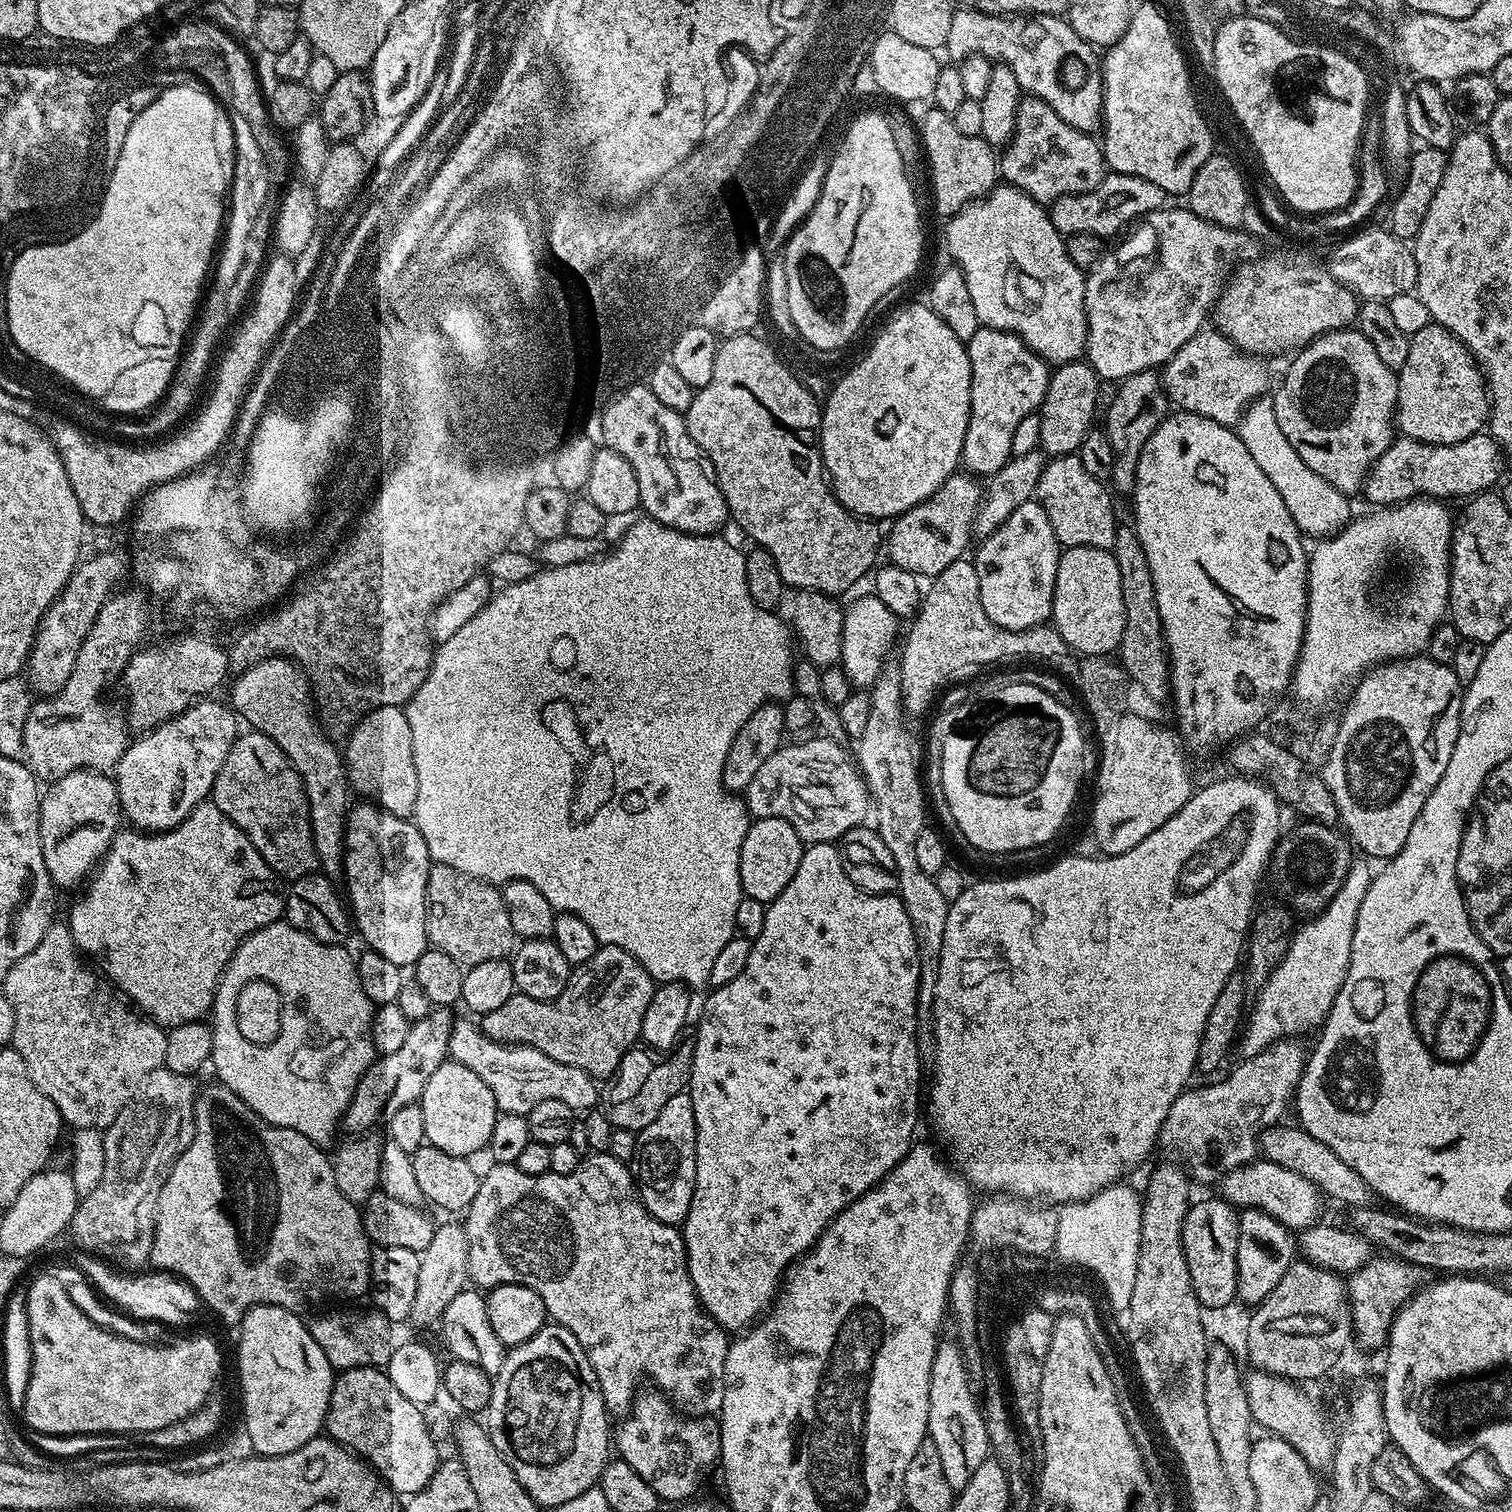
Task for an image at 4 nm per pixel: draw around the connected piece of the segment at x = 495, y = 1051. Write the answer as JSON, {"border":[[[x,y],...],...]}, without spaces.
{"border":[[[457,1019],[453,1023],[448,1054],[455,1063],[466,1066],[466,1070],[474,1070],[474,1074],[478,1074],[478,1078],[490,1086],[500,1112],[527,1116],[534,1106],[538,1106],[538,1102],[547,1100],[566,1102],[566,1106],[573,1110],[592,1110],[597,1107],[597,1081],[588,1073],[581,1068],[554,1062],[554,1058],[546,1058],[546,1054],[525,1044],[499,1044],[497,1040],[484,1035],[475,1019]]]}

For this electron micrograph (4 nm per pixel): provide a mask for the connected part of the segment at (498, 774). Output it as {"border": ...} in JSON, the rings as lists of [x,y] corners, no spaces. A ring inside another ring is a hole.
{"border":[[[643,518],[643,519],[644,519],[644,520],[640,520],[640,521],[638,521],[638,522],[637,522],[637,524],[636,524],[636,525],[634,525],[634,526],[633,526],[633,528],[632,528],[632,529],[630,529],[630,530],[629,530],[629,532],[628,532],[628,533],[626,533],[626,534],[625,534],[625,536],[624,536],[624,537],[622,537],[622,538],[621,538],[621,540],[620,540],[620,545],[618,545],[618,546],[617,546],[617,548],[616,548],[616,549],[614,549],[614,550],[613,550],[613,552],[612,552],[612,553],[610,553],[610,554],[609,554],[609,556],[607,556],[607,554],[604,554],[604,555],[601,555],[601,556],[600,556],[600,557],[599,557],[599,558],[597,558],[597,559],[594,559],[594,560],[587,560],[587,561],[586,561],[586,562],[582,562],[582,563],[581,563],[581,564],[575,564],[575,565],[574,565],[574,566],[562,566],[562,567],[561,567],[561,568],[550,568],[550,567],[545,567],[545,568],[544,568],[544,569],[543,569],[543,570],[539,570],[539,571],[538,571],[538,572],[536,572],[536,573],[535,573],[535,574],[534,574],[534,575],[533,575],[533,576],[532,576],[532,577],[527,577],[527,578],[526,578],[526,580],[525,580],[525,581],[522,581],[522,582],[518,582],[518,583],[517,583],[517,584],[509,584],[509,585],[507,585],[507,586],[504,586],[504,587],[501,587],[501,588],[500,588],[500,589],[499,589],[499,591],[497,591],[497,592],[496,592],[496,593],[495,593],[495,595],[493,595],[493,597],[492,597],[492,599],[491,599],[491,600],[489,600],[489,601],[488,601],[488,605],[486,605],[486,607],[484,607],[484,609],[483,609],[483,610],[482,610],[482,611],[481,611],[481,612],[480,612],[480,613],[479,613],[479,614],[477,614],[477,615],[476,615],[476,616],[475,616],[475,617],[474,617],[474,618],[470,618],[470,622],[466,622],[466,626],[462,626],[462,630],[458,630],[458,634],[454,634],[454,635],[453,635],[453,636],[451,636],[451,637],[450,637],[450,639],[448,639],[448,640],[446,640],[446,641],[443,641],[443,643],[441,643],[441,644],[440,644],[440,645],[439,645],[439,647],[437,647],[437,648],[436,648],[436,649],[435,649],[435,652],[434,652],[434,655],[433,655],[433,658],[432,658],[432,669],[431,669],[431,670],[429,670],[429,672],[428,672],[428,676],[427,676],[427,677],[426,677],[426,679],[424,679],[424,681],[423,681],[423,682],[422,682],[422,686],[418,686],[418,690],[417,690],[417,691],[416,691],[416,692],[415,692],[415,694],[413,694],[413,695],[412,695],[412,697],[410,697],[410,699],[408,699],[408,702],[407,702],[407,705],[406,705],[406,707],[405,707],[405,708],[404,708],[404,709],[403,709],[403,712],[402,712],[402,715],[404,715],[404,717],[406,717],[406,718],[407,718],[407,720],[408,720],[408,721],[409,721],[409,722],[410,722],[410,734],[411,734],[411,735],[412,735],[412,745],[413,745],[413,746],[414,746],[414,766],[415,766],[415,767],[416,767],[416,773],[417,773],[417,774],[418,774],[418,798],[417,798],[417,799],[416,799],[416,805],[415,805],[415,806],[414,806],[414,810],[413,810],[413,811],[412,811],[412,816],[413,816],[413,817],[414,817],[414,823],[415,823],[415,825],[416,825],[416,829],[418,829],[418,831],[420,831],[420,833],[421,833],[421,834],[422,834],[422,838],[423,838],[423,839],[424,839],[424,841],[425,841],[425,842],[426,842],[426,846],[427,846],[427,847],[428,847],[428,855],[429,855],[429,857],[431,857],[431,859],[432,859],[432,860],[433,860],[433,861],[436,861],[436,862],[439,862],[439,863],[441,863],[441,864],[445,864],[445,865],[446,865],[446,866],[454,866],[454,870],[462,870],[462,874],[470,874],[470,878],[478,878],[478,879],[479,879],[479,880],[484,880],[484,881],[486,881],[486,882],[487,882],[487,884],[494,884],[494,885],[497,885],[497,886],[503,886],[503,885],[506,885],[506,884],[508,884],[508,883],[509,883],[509,882],[510,882],[510,881],[512,881],[512,880],[525,880],[525,881],[526,881],[526,882],[530,882],[530,886],[534,886],[534,887],[536,887],[536,889],[537,889],[537,890],[539,890],[539,892],[540,892],[540,893],[541,893],[541,894],[543,894],[543,896],[544,896],[544,897],[545,897],[545,898],[546,898],[546,902],[550,902],[550,906],[551,906],[551,907],[552,907],[552,908],[555,908],[555,909],[556,909],[556,911],[557,911],[557,913],[560,913],[560,914],[567,914],[567,915],[569,915],[569,916],[577,916],[577,917],[578,917],[578,918],[582,918],[582,922],[586,922],[586,926],[590,926],[590,930],[594,930],[594,934],[595,934],[595,935],[596,935],[596,939],[597,939],[597,941],[600,941],[600,942],[603,942],[603,943],[604,943],[604,944],[605,944],[605,945],[608,945],[608,946],[615,946],[615,947],[617,947],[617,948],[621,948],[621,949],[622,949],[622,950],[626,950],[626,951],[627,951],[627,952],[628,952],[628,953],[629,953],[629,954],[630,954],[630,955],[632,955],[632,956],[633,956],[633,958],[634,958],[634,959],[636,959],[636,960],[639,960],[639,961],[640,961],[640,964],[641,964],[641,965],[642,965],[642,967],[643,967],[643,968],[644,968],[644,969],[646,969],[646,970],[647,970],[647,972],[649,972],[649,973],[650,973],[650,975],[651,975],[651,976],[652,976],[652,978],[653,978],[653,981],[656,981],[656,982],[679,982],[679,983],[681,983],[681,984],[683,984],[683,985],[685,985],[685,986],[687,986],[687,987],[688,987],[688,988],[689,988],[689,989],[692,989],[692,990],[695,990],[695,988],[700,988],[700,987],[702,987],[702,986],[703,986],[703,987],[705,987],[705,985],[707,985],[707,984],[708,984],[708,979],[709,979],[709,978],[710,978],[710,966],[714,966],[714,958],[718,958],[718,950],[722,950],[722,946],[726,946],[726,942],[727,942],[727,941],[728,941],[728,940],[730,940],[730,939],[732,939],[732,937],[733,937],[733,935],[734,935],[734,933],[735,933],[735,932],[736,932],[736,931],[737,931],[737,929],[736,929],[736,922],[735,922],[735,910],[736,910],[736,909],[738,909],[738,904],[739,904],[739,902],[740,902],[740,899],[741,899],[741,897],[742,897],[742,889],[741,889],[741,886],[740,886],[740,847],[741,847],[741,846],[742,846],[742,842],[743,842],[743,841],[744,841],[744,839],[745,839],[745,838],[746,838],[746,834],[747,834],[747,833],[748,833],[748,825],[749,825],[749,823],[750,823],[750,813],[749,813],[749,810],[748,810],[748,806],[747,806],[747,803],[745,803],[745,801],[744,801],[744,800],[743,800],[743,799],[741,799],[741,797],[740,797],[740,796],[739,796],[739,795],[737,795],[737,793],[734,793],[734,792],[729,792],[729,791],[728,791],[728,789],[727,789],[727,788],[725,788],[725,786],[724,786],[724,763],[725,763],[725,762],[726,762],[726,758],[727,758],[727,757],[728,757],[728,751],[729,751],[729,750],[730,750],[730,746],[731,746],[731,745],[732,745],[732,743],[733,743],[733,742],[734,742],[734,734],[738,734],[738,730],[742,730],[742,726],[746,726],[746,720],[747,720],[747,719],[748,719],[748,718],[750,718],[750,716],[751,716],[751,715],[752,715],[752,714],[754,714],[754,713],[755,713],[755,712],[757,712],[757,711],[758,711],[758,709],[759,709],[759,708],[761,708],[761,707],[762,707],[762,706],[763,706],[763,705],[764,705],[764,704],[766,704],[766,703],[769,703],[769,700],[770,700],[770,698],[788,698],[788,697],[791,697],[791,696],[792,696],[792,695],[793,695],[793,692],[794,692],[794,689],[792,689],[792,652],[791,652],[791,650],[790,650],[790,649],[788,649],[788,636],[789,636],[789,640],[790,640],[790,632],[789,632],[789,629],[788,629],[788,628],[787,628],[787,627],[785,627],[785,625],[784,625],[784,624],[783,624],[783,623],[782,623],[782,620],[781,620],[781,617],[780,617],[780,616],[779,616],[779,615],[777,615],[777,613],[776,613],[776,612],[775,612],[775,611],[772,611],[772,610],[769,610],[769,609],[767,609],[767,608],[759,608],[759,606],[758,606],[758,605],[757,605],[757,604],[756,604],[756,603],[755,603],[755,602],[754,602],[754,598],[750,598],[750,586],[746,586],[746,562],[745,562],[745,561],[744,561],[744,557],[745,557],[745,553],[744,553],[744,552],[743,552],[743,551],[741,551],[741,552],[739,552],[739,550],[738,550],[738,549],[736,549],[736,548],[735,548],[735,546],[734,546],[734,545],[732,545],[732,544],[731,544],[731,542],[730,542],[730,541],[728,541],[728,540],[723,540],[723,538],[722,538],[722,537],[723,537],[723,535],[720,535],[720,534],[713,534],[713,535],[710,535],[710,536],[690,536],[690,535],[688,535],[688,533],[687,533],[687,532],[677,532],[677,531],[676,531],[676,529],[674,529],[674,528],[668,528],[668,527],[667,527],[667,526],[666,526],[666,525],[664,525],[664,524],[659,524],[659,523],[658,523],[658,521],[657,521],[657,520],[654,520],[654,519],[651,519],[651,518]]]}

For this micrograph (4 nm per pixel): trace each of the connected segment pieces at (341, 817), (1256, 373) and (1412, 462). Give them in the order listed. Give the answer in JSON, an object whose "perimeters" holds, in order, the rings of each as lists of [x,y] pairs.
{"perimeters":[[[[268,657],[259,660],[243,669],[238,675],[240,676],[235,680],[230,692],[231,707],[243,721],[245,719],[249,723],[248,726],[251,729],[271,738],[295,766],[307,796],[308,813],[311,818],[311,836],[314,838],[319,869],[329,878],[339,877],[343,873],[345,826],[350,811],[350,803],[348,804],[350,788],[347,783],[343,755],[341,751],[339,754],[337,748],[324,736],[326,734],[311,704],[311,685],[303,671],[287,657]]],[[[1201,330],[1178,354],[1174,354],[1172,359],[1162,368],[1162,385],[1167,393],[1169,401],[1177,409],[1186,412],[1196,412],[1202,418],[1210,418],[1219,424],[1229,426],[1239,425],[1244,417],[1244,412],[1252,401],[1261,395],[1260,392],[1268,384],[1268,372],[1264,369],[1265,361],[1260,358],[1250,358],[1247,352],[1241,352],[1220,332],[1215,330]]],[[[1486,432],[1454,444],[1428,444],[1401,437],[1393,441],[1368,473],[1362,492],[1374,506],[1391,506],[1417,498],[1468,498],[1491,489],[1488,487],[1499,478],[1502,466],[1500,445]]]]}

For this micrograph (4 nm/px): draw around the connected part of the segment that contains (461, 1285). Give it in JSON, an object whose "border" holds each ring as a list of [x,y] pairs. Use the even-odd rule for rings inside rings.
{"border":[[[457,1221],[437,1225],[432,1233],[430,1246],[420,1255],[418,1290],[414,1294],[411,1323],[432,1324],[435,1320],[437,1323],[443,1317],[446,1306],[450,1306],[450,1298],[465,1291],[468,1283],[468,1239],[463,1225]]]}

